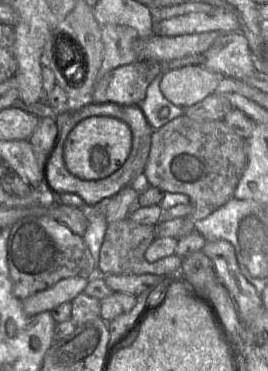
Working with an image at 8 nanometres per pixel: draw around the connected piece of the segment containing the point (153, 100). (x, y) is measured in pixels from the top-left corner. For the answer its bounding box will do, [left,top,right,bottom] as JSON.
[140,63,185,130]

